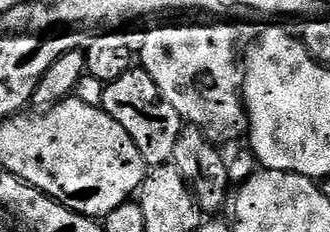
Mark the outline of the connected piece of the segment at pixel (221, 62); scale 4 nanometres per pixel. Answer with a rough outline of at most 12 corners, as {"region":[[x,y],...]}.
{"region":[[231,22],[163,24],[137,56],[216,146],[244,135]]}

